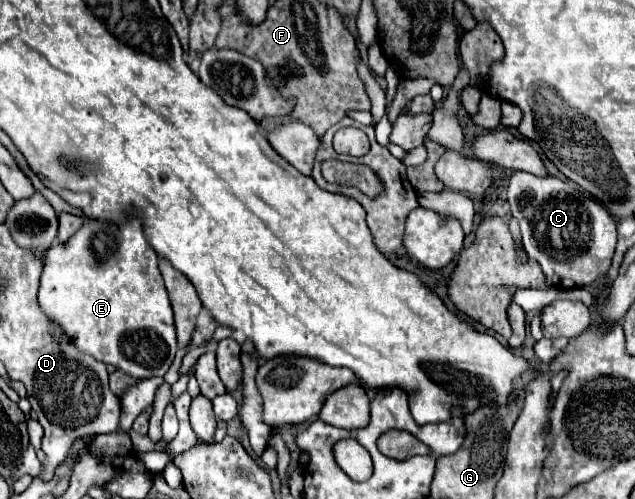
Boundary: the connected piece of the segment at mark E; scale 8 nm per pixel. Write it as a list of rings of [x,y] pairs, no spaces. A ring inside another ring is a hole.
[[[128,218],[120,224],[86,220],[80,232],[64,244],[54,244],[44,256],[38,302],[42,312],[56,320],[72,338],[76,348],[92,354],[96,360],[112,364],[136,378],[164,376],[176,354],[174,314],[158,270],[158,256],[150,248],[142,222]]]

